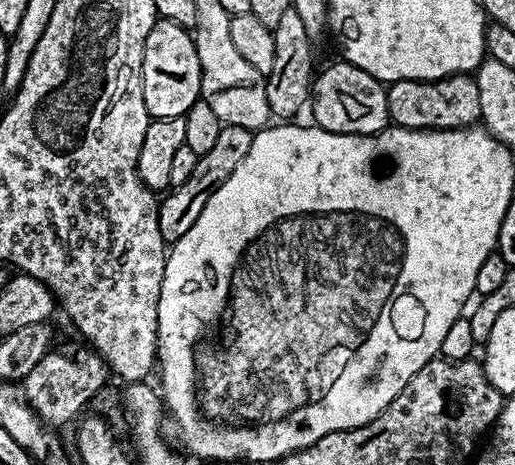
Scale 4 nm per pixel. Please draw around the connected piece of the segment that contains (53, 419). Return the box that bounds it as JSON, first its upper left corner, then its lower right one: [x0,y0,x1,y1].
[21,346,109,430]

